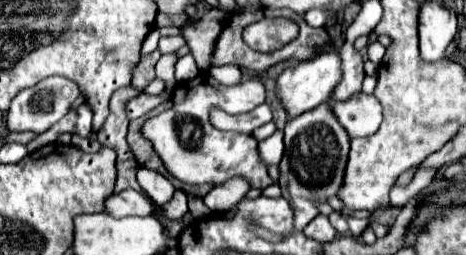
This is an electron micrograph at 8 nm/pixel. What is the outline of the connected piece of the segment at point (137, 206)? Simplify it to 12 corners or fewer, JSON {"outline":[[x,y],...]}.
{"outline":[[137,190],[111,194],[105,210],[115,218],[151,214],[149,198]]}

